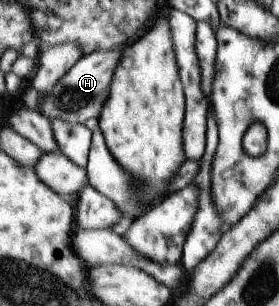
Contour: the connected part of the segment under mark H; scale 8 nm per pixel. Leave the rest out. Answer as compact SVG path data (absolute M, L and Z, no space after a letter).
M114 48L114 51L94 52L88 55L83 55L66 71L66 75L62 75L58 79L58 83L50 89L48 93L39 95L39 104L37 112L44 115L48 122L52 119L62 119L68 123L84 124L88 119L97 119L108 97L110 91L110 81L112 81L112 71L116 67L120 59L120 51Z

